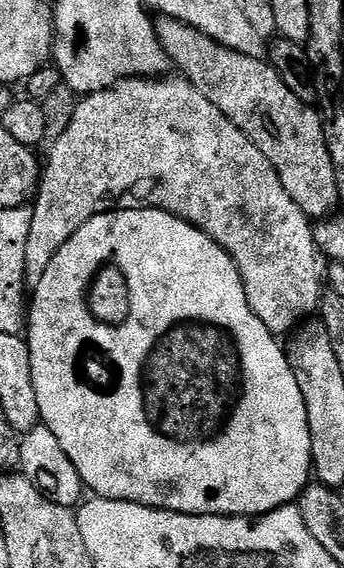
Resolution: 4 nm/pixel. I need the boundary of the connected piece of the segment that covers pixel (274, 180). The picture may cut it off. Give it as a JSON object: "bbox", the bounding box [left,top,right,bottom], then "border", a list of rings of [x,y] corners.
{"bbox":[25,76,322,336],"border":[[[164,76],[159,80],[155,78],[127,78],[125,82],[111,86],[109,90],[89,94],[77,101],[74,120],[70,120],[70,128],[66,128],[66,132],[51,143],[52,151],[49,152],[48,162],[46,158],[46,165],[40,175],[40,184],[32,206],[30,240],[26,240],[25,283],[29,287],[35,288],[38,280],[42,280],[50,260],[54,260],[54,256],[58,256],[58,248],[62,248],[62,244],[66,244],[66,240],[70,240],[70,236],[74,236],[74,232],[78,232],[78,228],[82,228],[82,224],[94,220],[94,216],[108,214],[111,210],[134,210],[137,208],[164,210],[167,214],[178,216],[189,222],[194,228],[206,232],[206,236],[210,236],[210,240],[217,242],[232,257],[240,273],[240,279],[244,282],[246,300],[249,308],[254,312],[254,316],[258,316],[258,320],[262,320],[262,324],[266,324],[266,328],[271,334],[288,336],[305,319],[315,315],[320,308],[322,266],[320,270],[321,259],[318,257],[316,241],[312,235],[313,223],[304,215],[302,208],[298,208],[298,204],[294,204],[294,200],[290,200],[290,192],[286,192],[286,188],[282,188],[282,180],[278,176],[274,164],[270,164],[270,160],[266,160],[266,156],[262,156],[262,152],[258,152],[258,148],[248,139],[246,132],[239,130],[228,117],[222,112],[218,112],[218,108],[214,108],[214,104],[210,104],[210,100],[206,100],[206,96],[202,96],[202,92],[198,92],[198,88],[194,88],[183,77],[172,77]]]}

